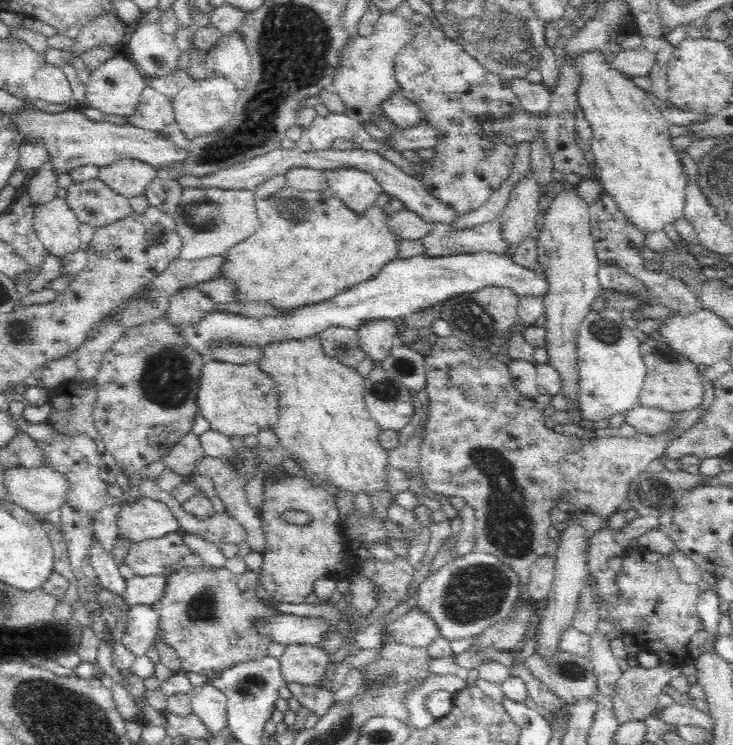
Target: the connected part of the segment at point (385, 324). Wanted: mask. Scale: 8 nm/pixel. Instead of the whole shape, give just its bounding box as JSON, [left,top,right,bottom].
[356,318,400,360]

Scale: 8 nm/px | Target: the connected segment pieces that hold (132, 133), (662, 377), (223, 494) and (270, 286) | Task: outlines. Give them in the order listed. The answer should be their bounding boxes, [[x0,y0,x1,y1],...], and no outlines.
[[2,101,184,175],[639,338,704,413],[196,456,266,553],[223,187,404,309]]

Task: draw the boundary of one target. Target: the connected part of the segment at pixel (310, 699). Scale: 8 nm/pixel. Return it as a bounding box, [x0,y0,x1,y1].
[286,678,336,718]

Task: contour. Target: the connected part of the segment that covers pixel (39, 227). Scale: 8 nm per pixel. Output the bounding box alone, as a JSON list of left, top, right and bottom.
[33,199,80,257]

